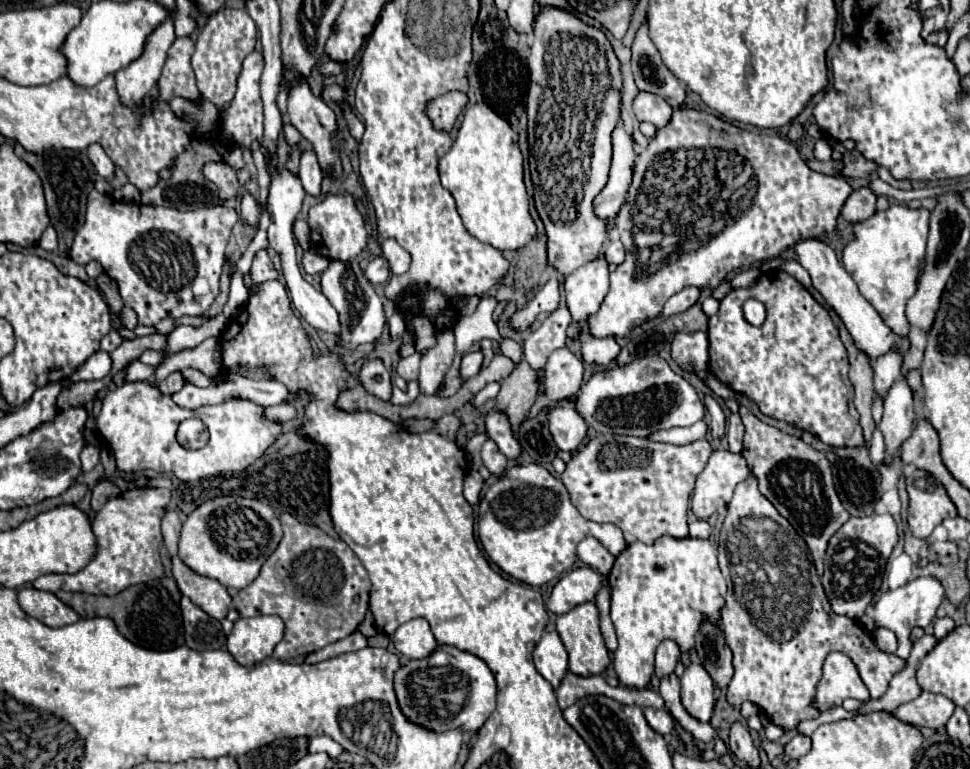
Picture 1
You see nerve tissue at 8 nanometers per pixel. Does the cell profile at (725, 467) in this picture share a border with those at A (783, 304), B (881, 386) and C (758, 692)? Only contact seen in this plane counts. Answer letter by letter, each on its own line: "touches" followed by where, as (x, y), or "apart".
A: apart
B: apart
C: touches (736, 486)

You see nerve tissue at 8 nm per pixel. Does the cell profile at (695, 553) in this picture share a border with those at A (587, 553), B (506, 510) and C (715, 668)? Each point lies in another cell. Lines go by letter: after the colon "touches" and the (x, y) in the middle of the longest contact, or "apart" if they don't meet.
A: touches (612, 566)
B: touches (622, 550)
C: touches (698, 628)

